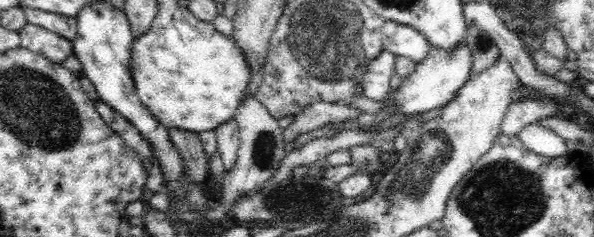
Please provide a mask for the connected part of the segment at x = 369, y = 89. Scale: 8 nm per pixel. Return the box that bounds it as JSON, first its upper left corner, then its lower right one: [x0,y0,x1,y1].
[361,49,396,100]

